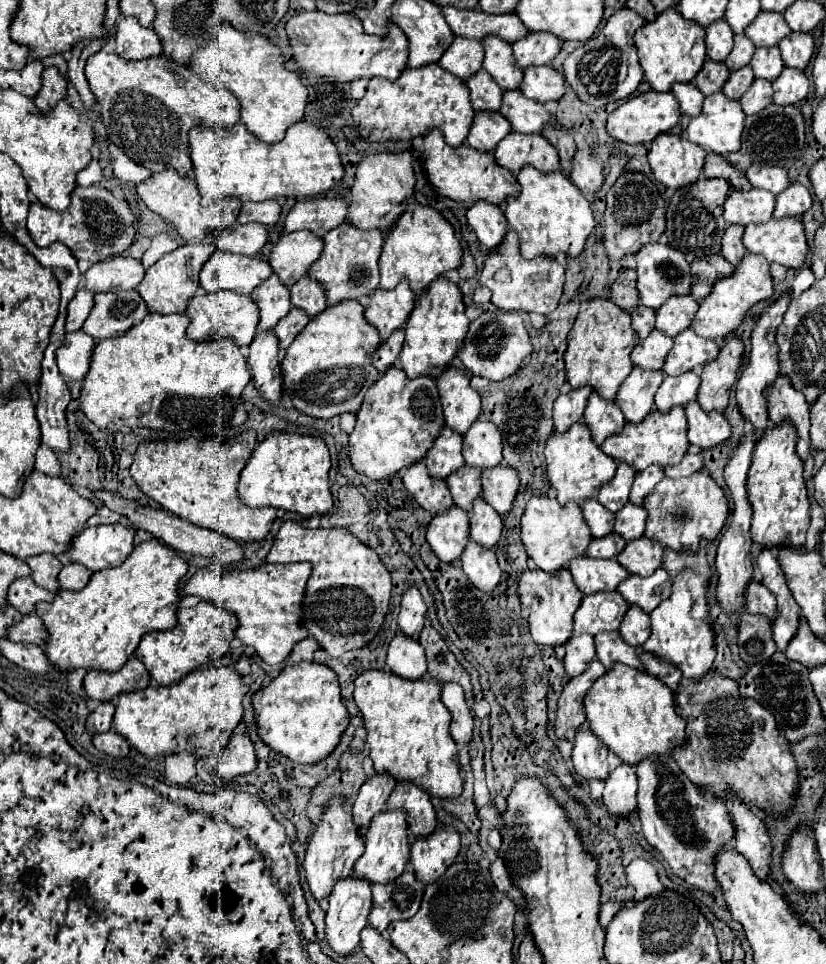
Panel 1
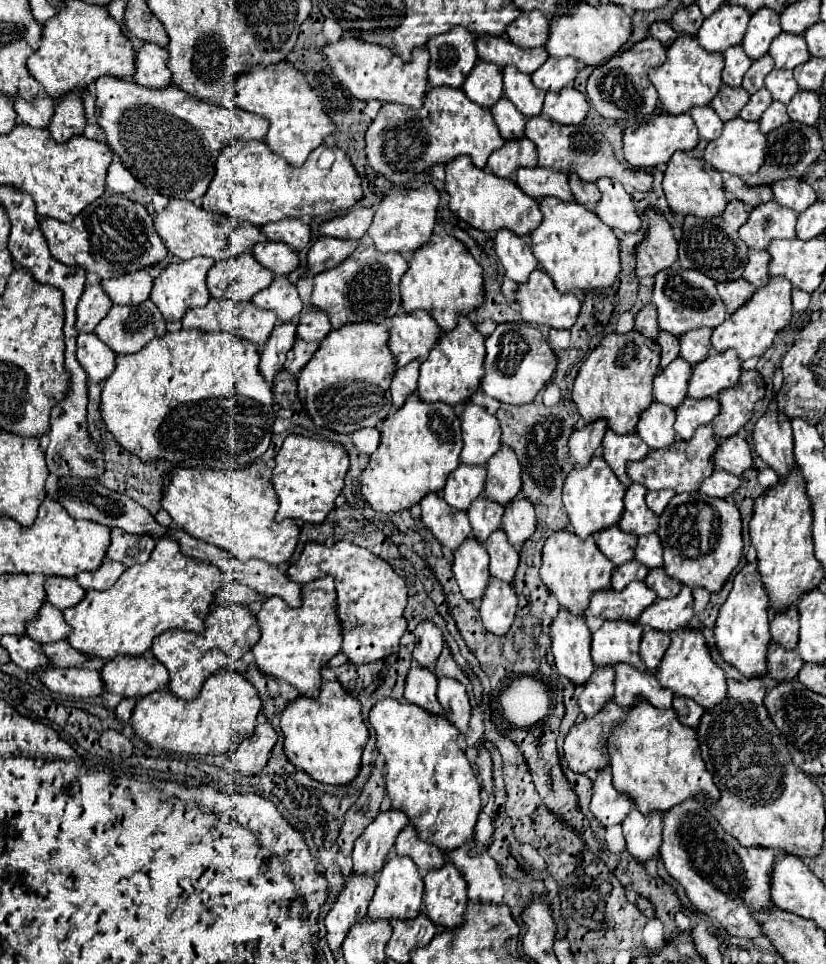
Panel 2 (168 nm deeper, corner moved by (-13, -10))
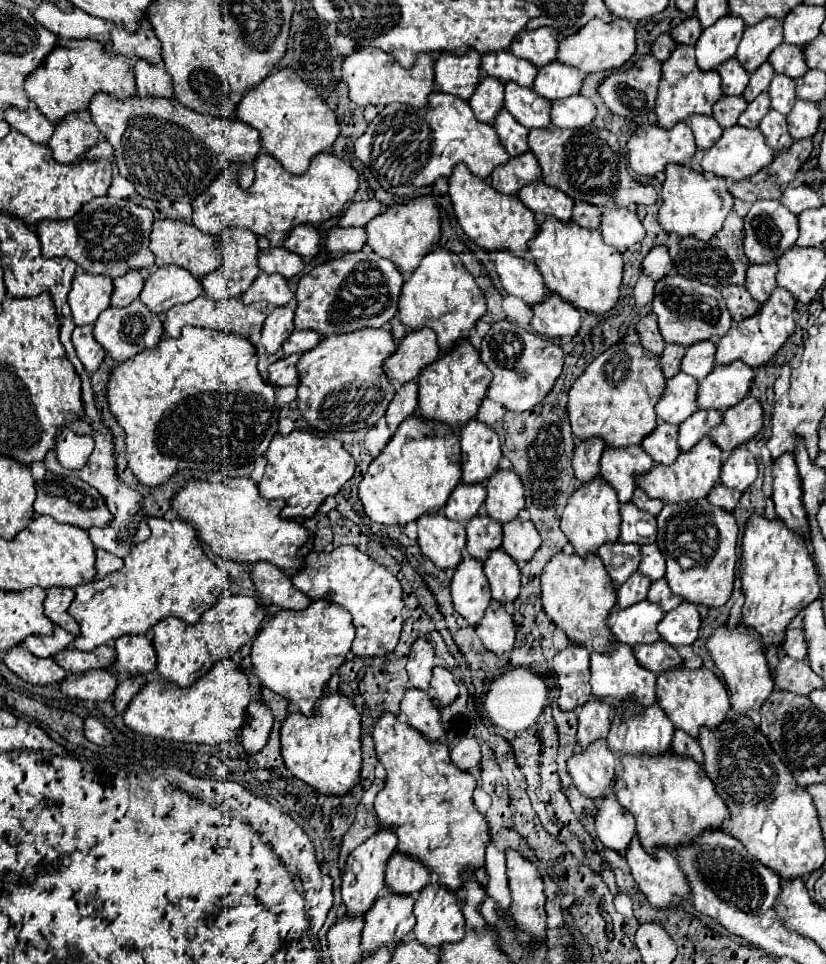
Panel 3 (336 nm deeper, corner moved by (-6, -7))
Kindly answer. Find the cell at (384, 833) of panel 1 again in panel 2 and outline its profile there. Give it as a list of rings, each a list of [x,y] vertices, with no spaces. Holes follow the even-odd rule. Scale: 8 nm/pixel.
[[[390,852],[390,858],[386,858],[386,866],[382,866],[382,870],[378,872],[378,886],[370,900],[368,916],[372,920],[376,918],[384,918],[384,920],[414,918],[420,910],[422,898],[424,898],[422,876],[418,874],[418,868],[414,866],[414,862],[410,862],[410,858],[400,858],[398,854]]]

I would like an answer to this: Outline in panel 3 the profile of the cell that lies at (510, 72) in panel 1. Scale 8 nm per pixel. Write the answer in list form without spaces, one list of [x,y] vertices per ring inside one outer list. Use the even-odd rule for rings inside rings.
[[[505,83],[505,109],[527,129],[547,129],[551,125],[551,102],[533,89]]]

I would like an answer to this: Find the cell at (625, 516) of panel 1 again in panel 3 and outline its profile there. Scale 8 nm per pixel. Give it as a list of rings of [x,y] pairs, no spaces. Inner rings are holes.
[[[643,545],[641,547],[641,565],[639,565],[639,571],[643,575],[647,575],[651,581],[659,581],[665,577],[665,559],[661,555],[661,551],[657,549],[657,545]]]

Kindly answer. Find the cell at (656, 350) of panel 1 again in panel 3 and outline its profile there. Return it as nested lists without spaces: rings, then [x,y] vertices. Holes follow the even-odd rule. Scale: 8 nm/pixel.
[[[679,373],[667,381],[663,399],[657,403],[657,419],[663,423],[679,425],[683,419],[691,417],[697,411],[697,379],[691,379],[687,373]]]

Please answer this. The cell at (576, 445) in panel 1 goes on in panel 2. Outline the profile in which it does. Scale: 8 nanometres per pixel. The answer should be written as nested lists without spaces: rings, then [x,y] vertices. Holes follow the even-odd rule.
[[[594,456],[588,466],[578,466],[574,468],[564,482],[564,506],[568,512],[568,518],[574,526],[574,532],[580,538],[586,538],[594,532],[600,532],[608,526],[618,524],[618,520],[622,518],[624,512],[624,492],[626,486],[622,486],[622,482],[618,482],[616,474],[610,470],[610,466],[606,466],[606,460],[602,456]]]

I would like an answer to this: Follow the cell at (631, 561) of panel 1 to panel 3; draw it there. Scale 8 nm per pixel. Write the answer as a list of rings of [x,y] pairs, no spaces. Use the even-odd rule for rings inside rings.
[[[665,579],[651,583],[651,589],[649,589],[649,597],[647,599],[651,603],[657,603],[659,607],[663,607],[663,611],[673,611],[675,607],[679,607],[679,603],[683,603],[677,595],[671,593],[671,589],[667,587],[667,581]]]

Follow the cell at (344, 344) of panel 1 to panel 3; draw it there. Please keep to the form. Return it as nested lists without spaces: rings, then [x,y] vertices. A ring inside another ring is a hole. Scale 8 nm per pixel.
[[[361,329],[355,333],[343,333],[343,335],[329,335],[323,337],[323,341],[301,355],[297,361],[297,373],[299,373],[299,411],[319,431],[359,431],[373,427],[387,411],[387,405],[391,403],[395,389],[387,381],[387,375],[383,371],[383,361],[395,353],[395,343],[391,333],[383,329]]]

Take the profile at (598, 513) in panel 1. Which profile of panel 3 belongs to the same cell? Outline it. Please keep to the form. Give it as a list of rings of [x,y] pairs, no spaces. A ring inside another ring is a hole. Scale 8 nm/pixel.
[[[605,543],[599,549],[599,557],[609,577],[619,585],[625,583],[639,569],[639,547],[627,543]]]

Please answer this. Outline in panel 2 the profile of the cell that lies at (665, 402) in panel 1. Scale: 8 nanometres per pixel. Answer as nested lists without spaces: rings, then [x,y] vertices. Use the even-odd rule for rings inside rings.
[[[686,398],[686,402],[682,402],[682,406],[678,406],[676,410],[676,422],[674,422],[676,434],[688,440],[694,434],[694,430],[700,424],[710,422],[718,414],[718,410],[720,406],[716,398],[700,398],[700,400]]]

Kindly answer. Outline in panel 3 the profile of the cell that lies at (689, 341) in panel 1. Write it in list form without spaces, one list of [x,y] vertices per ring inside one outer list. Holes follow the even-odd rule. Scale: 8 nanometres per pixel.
[[[735,361],[727,367],[717,365],[701,383],[697,405],[699,409],[715,409],[719,413],[727,411],[751,391],[753,369],[741,361]]]

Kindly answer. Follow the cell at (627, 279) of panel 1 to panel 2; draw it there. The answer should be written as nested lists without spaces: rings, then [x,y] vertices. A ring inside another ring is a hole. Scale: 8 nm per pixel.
[[[646,304],[642,310],[638,310],[634,328],[636,328],[642,336],[656,340],[660,328],[658,328],[658,320],[656,320],[656,308],[654,308],[652,304]]]

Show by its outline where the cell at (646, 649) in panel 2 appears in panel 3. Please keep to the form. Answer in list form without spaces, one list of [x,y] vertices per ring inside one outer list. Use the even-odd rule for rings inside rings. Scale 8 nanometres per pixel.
[[[657,641],[651,645],[637,645],[633,653],[637,663],[641,667],[647,667],[655,675],[661,675],[663,671],[671,671],[683,665],[681,655],[669,643],[663,643],[663,641]]]

